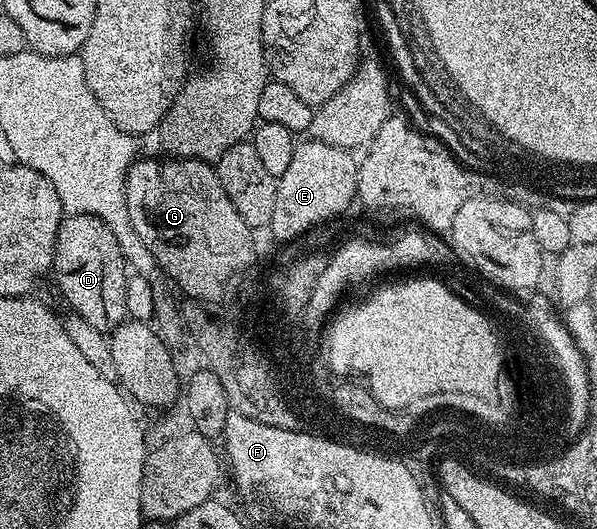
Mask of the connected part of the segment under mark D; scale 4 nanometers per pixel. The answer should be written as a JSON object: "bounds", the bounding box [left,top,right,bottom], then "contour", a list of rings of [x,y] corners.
{"bounds":[51,212,127,334],"contour":[[[78,212],[62,219],[54,240],[51,276],[62,292],[64,303],[73,307],[72,311],[84,322],[104,334],[112,333],[127,319],[123,302],[127,257],[119,250],[120,242],[98,216]]]}

